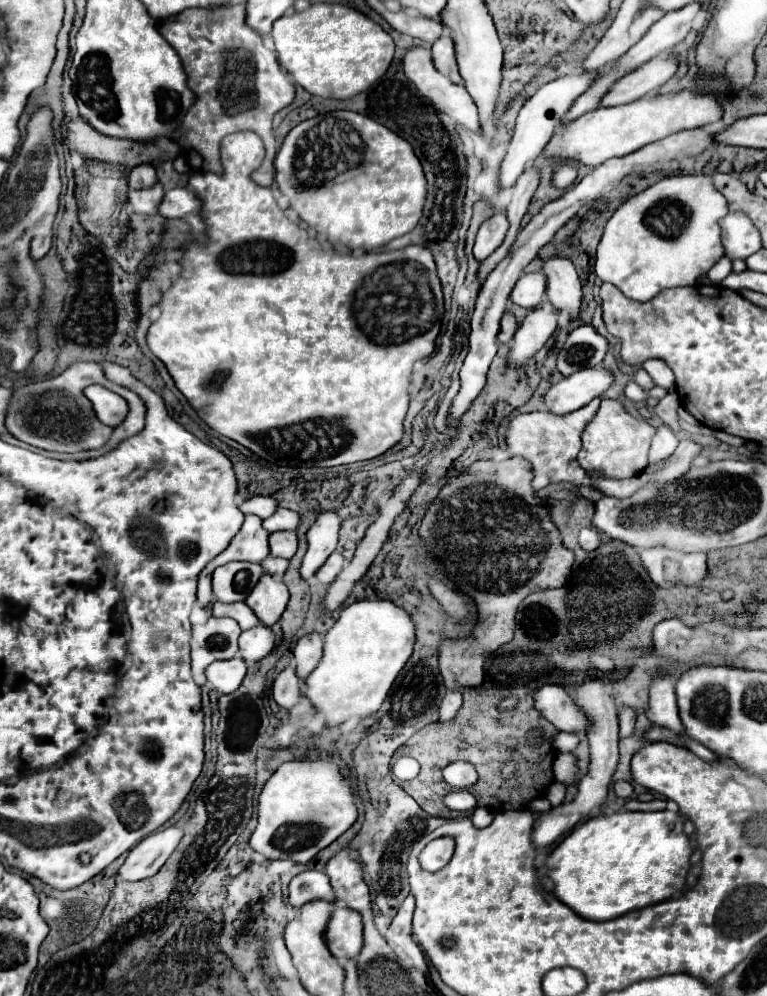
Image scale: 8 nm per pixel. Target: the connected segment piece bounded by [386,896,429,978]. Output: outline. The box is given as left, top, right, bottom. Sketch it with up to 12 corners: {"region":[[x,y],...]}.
{"region":[[408,896],[388,928],[386,940],[404,966],[428,977],[422,950],[412,940],[414,898]]}

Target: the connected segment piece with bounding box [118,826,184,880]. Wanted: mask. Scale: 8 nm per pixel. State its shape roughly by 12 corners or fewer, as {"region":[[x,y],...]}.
{"region":[[168,826],[128,852],[118,876],[154,876],[180,844],[184,830]]}

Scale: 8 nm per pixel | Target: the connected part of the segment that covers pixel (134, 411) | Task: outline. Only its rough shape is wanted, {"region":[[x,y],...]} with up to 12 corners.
{"region":[[106,386],[130,404],[128,418],[116,428],[116,446],[144,428],[146,408],[136,392]]}

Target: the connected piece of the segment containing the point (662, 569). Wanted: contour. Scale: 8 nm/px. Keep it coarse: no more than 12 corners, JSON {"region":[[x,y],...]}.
{"region":[[666,546],[640,550],[654,584],[698,584],[704,552]]}

